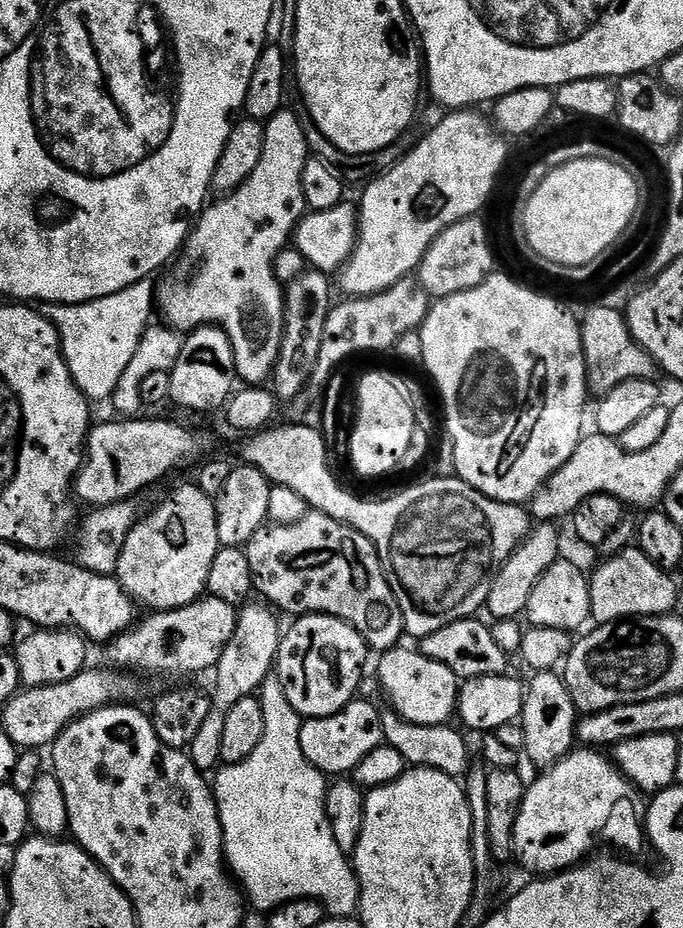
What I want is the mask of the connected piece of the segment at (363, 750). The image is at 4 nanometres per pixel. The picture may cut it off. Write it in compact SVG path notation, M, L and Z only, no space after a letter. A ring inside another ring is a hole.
M357 698L338 714L329 716L314 716L305 719L300 725L302 738L302 754L319 772L328 778L340 778L345 774L355 773L356 767L374 750L378 750L384 743L382 730L382 712L376 709L368 700Z

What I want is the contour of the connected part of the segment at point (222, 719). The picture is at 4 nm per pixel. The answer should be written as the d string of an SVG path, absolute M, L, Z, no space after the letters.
M249 603L236 617L234 638L230 638L222 658L214 669L216 689L211 689L210 692L212 702L210 715L207 716L206 723L198 730L194 742L190 742L190 746L186 749L194 766L198 766L198 770L205 774L221 767L222 733L226 726L226 714L230 714L230 710L234 710L234 705L242 702L242 698L259 693L265 678L273 675L274 672L276 655L280 649L282 627L280 628L279 622L276 621L275 611L269 610L263 603L260 603L261 605L256 603Z

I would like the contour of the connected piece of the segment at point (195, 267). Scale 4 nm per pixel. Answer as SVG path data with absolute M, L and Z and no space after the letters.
M281 110L266 121L264 129L266 146L262 146L262 159L254 174L238 190L221 195L216 201L213 199L201 211L186 241L185 273L170 277L158 288L158 316L169 328L180 334L191 334L205 326L224 329L234 350L236 375L248 386L260 386L273 379L284 337L285 285L276 277L276 259L283 248L289 247L308 208L306 194L302 194L302 170L310 149L302 122L295 111Z

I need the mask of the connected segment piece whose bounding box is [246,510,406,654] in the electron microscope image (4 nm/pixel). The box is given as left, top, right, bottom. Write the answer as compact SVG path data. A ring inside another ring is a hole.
M309 511L302 522L272 524L258 530L246 545L250 558L250 570L254 578L254 589L265 596L273 609L289 612L292 618L301 616L333 616L344 620L364 639L373 653L383 654L405 639L404 619L398 602L392 596L392 588L384 573L384 567L376 553L376 547L358 530L338 522L321 512Z

